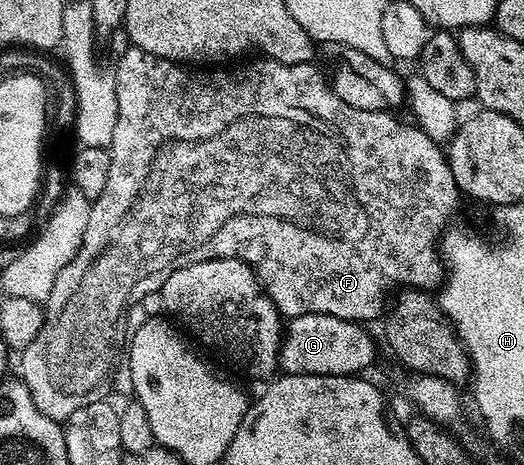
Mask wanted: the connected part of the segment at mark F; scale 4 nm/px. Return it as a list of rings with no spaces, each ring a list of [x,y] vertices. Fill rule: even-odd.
[[[128,45],[128,46],[127,46],[127,47],[126,47],[126,49],[127,49],[127,51],[125,51],[125,52],[124,52],[124,54],[123,54],[123,55],[121,55],[121,56],[120,56],[120,58],[119,58],[119,63],[117,63],[117,64],[116,64],[116,66],[115,66],[115,70],[114,70],[114,69],[113,69],[113,77],[114,77],[114,79],[115,79],[115,84],[116,84],[116,94],[117,94],[117,124],[116,124],[116,128],[115,128],[115,129],[114,129],[114,131],[113,131],[113,138],[112,138],[112,142],[111,142],[111,145],[110,145],[110,147],[109,147],[109,151],[110,151],[110,156],[111,156],[111,159],[110,159],[110,160],[109,160],[109,178],[108,178],[108,180],[107,180],[107,181],[106,181],[106,185],[105,185],[105,190],[104,190],[104,192],[102,192],[102,194],[101,194],[101,196],[98,196],[98,197],[97,197],[97,199],[95,199],[95,201],[92,201],[92,203],[91,203],[91,211],[90,211],[90,212],[89,212],[89,228],[85,228],[85,236],[84,236],[84,237],[83,237],[83,243],[82,243],[82,244],[81,244],[81,248],[80,248],[80,249],[79,249],[79,251],[78,251],[78,252],[77,252],[77,256],[73,256],[73,260],[69,260],[69,264],[65,264],[65,268],[61,268],[61,276],[57,276],[57,284],[53,284],[53,292],[52,292],[52,293],[51,293],[51,295],[50,295],[50,296],[48,296],[48,298],[47,298],[47,301],[46,301],[46,303],[45,303],[45,317],[44,317],[44,320],[43,320],[43,323],[42,323],[42,324],[41,324],[41,332],[37,332],[37,336],[33,336],[33,344],[29,344],[29,345],[28,345],[28,346],[26,346],[26,348],[24,348],[24,350],[22,350],[22,351],[21,351],[21,353],[20,353],[20,354],[19,354],[19,355],[18,355],[18,358],[19,358],[19,370],[17,370],[17,374],[18,374],[18,377],[20,377],[20,378],[22,378],[22,380],[23,380],[23,383],[24,383],[24,384],[25,384],[25,385],[26,385],[26,386],[27,386],[27,387],[28,387],[28,388],[29,388],[29,392],[30,392],[30,393],[31,393],[31,395],[32,395],[32,396],[33,396],[33,404],[37,404],[37,408],[41,408],[41,412],[45,412],[45,416],[49,416],[49,417],[50,417],[50,418],[51,418],[51,419],[53,419],[53,421],[54,421],[54,422],[57,422],[57,423],[60,423],[60,424],[63,424],[63,423],[66,423],[66,420],[67,420],[67,418],[68,418],[68,417],[69,417],[69,416],[73,416],[73,412],[77,412],[77,408],[85,408],[85,404],[93,404],[93,403],[94,403],[94,402],[102,402],[102,401],[104,401],[104,399],[106,399],[106,398],[107,398],[107,397],[108,397],[108,395],[107,395],[107,388],[108,388],[108,392],[109,392],[109,387],[110,387],[110,386],[111,386],[111,385],[112,385],[112,382],[113,382],[113,375],[114,375],[114,373],[115,373],[115,371],[116,371],[116,369],[117,369],[117,367],[118,367],[118,366],[119,366],[119,365],[120,365],[120,362],[121,362],[121,359],[122,359],[122,358],[123,358],[123,357],[124,357],[124,354],[125,354],[125,347],[126,347],[126,346],[127,346],[127,345],[128,345],[128,342],[129,342],[129,339],[128,339],[128,338],[127,338],[127,336],[126,336],[126,332],[125,332],[125,326],[126,326],[126,316],[127,316],[127,314],[128,314],[128,312],[130,312],[130,308],[131,308],[131,306],[132,306],[132,303],[134,303],[134,302],[135,302],[135,301],[136,301],[136,300],[147,300],[147,297],[149,297],[149,296],[150,296],[150,294],[155,294],[155,295],[158,295],[158,294],[159,294],[159,293],[160,293],[160,291],[162,291],[162,289],[163,289],[163,285],[164,285],[164,284],[165,284],[165,280],[169,280],[169,276],[173,276],[173,272],[177,272],[177,268],[185,268],[185,267],[186,267],[186,266],[192,266],[192,265],[193,265],[193,264],[201,264],[201,263],[202,263],[202,262],[204,262],[204,261],[205,261],[205,260],[213,260],[213,259],[214,259],[214,258],[233,258],[233,257],[237,257],[237,258],[242,258],[242,259],[243,259],[243,261],[244,261],[244,262],[247,262],[247,263],[249,263],[249,264],[250,264],[250,265],[251,265],[251,267],[253,267],[253,269],[254,269],[254,271],[255,271],[255,277],[256,277],[256,278],[258,278],[258,279],[259,279],[259,281],[260,281],[260,283],[261,283],[261,286],[262,286],[262,289],[263,289],[263,290],[264,290],[264,291],[265,291],[265,294],[266,294],[266,297],[268,297],[268,298],[272,298],[272,300],[273,300],[273,301],[275,301],[275,306],[276,306],[276,308],[278,308],[278,310],[279,310],[279,313],[280,313],[280,314],[282,314],[282,315],[283,315],[283,317],[284,317],[284,319],[287,319],[287,320],[290,320],[290,319],[293,319],[293,318],[296,318],[296,317],[297,317],[297,316],[301,316],[301,315],[302,315],[302,314],[328,314],[328,315],[329,315],[329,316],[337,316],[337,317],[338,317],[338,318],[344,318],[344,319],[345,319],[345,320],[349,320],[349,321],[350,321],[350,322],[358,322],[358,323],[360,323],[360,324],[371,324],[371,321],[373,321],[373,320],[374,320],[374,318],[379,318],[379,319],[382,319],[382,318],[383,318],[383,317],[384,317],[384,314],[385,314],[385,307],[386,307],[386,306],[387,306],[387,305],[388,305],[388,302],[389,302],[389,295],[390,295],[390,294],[391,294],[391,293],[392,293],[392,292],[395,292],[395,291],[398,291],[398,290],[399,290],[399,289],[400,289],[400,288],[410,288],[410,289],[413,289],[413,290],[422,290],[422,291],[424,291],[424,292],[431,292],[431,291],[434,291],[434,290],[435,290],[435,289],[436,289],[436,288],[439,288],[439,287],[442,287],[442,285],[443,285],[443,283],[444,283],[444,281],[445,281],[445,263],[444,263],[444,261],[443,261],[443,259],[442,259],[442,257],[441,257],[441,250],[440,250],[440,247],[439,247],[439,245],[440,245],[440,242],[441,242],[441,239],[442,239],[442,237],[443,237],[443,232],[444,232],[444,230],[446,230],[446,229],[447,229],[447,227],[448,227],[448,226],[450,226],[450,225],[452,225],[452,222],[453,222],[453,219],[454,219],[454,218],[451,218],[451,217],[453,217],[453,216],[454,216],[454,214],[455,214],[455,213],[457,213],[457,212],[458,212],[458,210],[459,210],[459,201],[461,201],[461,195],[460,195],[460,192],[459,192],[459,185],[458,185],[458,184],[457,184],[457,180],[453,180],[453,172],[452,172],[452,171],[451,171],[451,165],[449,165],[449,164],[448,164],[448,162],[447,162],[447,155],[446,155],[446,153],[445,153],[445,152],[444,152],[444,149],[443,149],[443,148],[442,148],[442,147],[441,147],[441,146],[440,146],[440,143],[437,143],[437,142],[435,142],[435,141],[434,141],[434,140],[433,140],[433,139],[432,139],[432,138],[431,138],[431,137],[430,137],[430,136],[428,136],[428,135],[427,135],[427,133],[425,133],[425,132],[424,132],[424,130],[420,130],[420,129],[419,129],[419,127],[418,127],[418,126],[416,126],[416,125],[414,125],[414,124],[408,124],[408,126],[402,126],[402,124],[401,124],[401,123],[399,123],[399,122],[398,122],[398,120],[397,120],[397,119],[395,119],[395,118],[394,118],[394,117],[395,117],[395,116],[396,116],[396,115],[395,115],[395,114],[394,114],[394,113],[391,113],[391,112],[388,112],[388,111],[386,111],[386,110],[378,110],[378,111],[377,111],[377,112],[365,112],[365,111],[364,111],[364,110],[362,110],[362,109],[361,109],[361,108],[349,108],[349,104],[345,104],[345,100],[341,100],[341,96],[337,96],[337,92],[333,92],[333,88],[332,88],[332,87],[331,87],[331,84],[330,84],[330,81],[329,81],[329,78],[328,78],[328,75],[327,75],[327,74],[326,74],[326,73],[324,73],[324,71],[323,71],[323,70],[322,70],[322,69],[320,69],[320,70],[321,70],[321,71],[319,71],[319,70],[318,70],[318,68],[317,68],[317,67],[318,67],[318,65],[316,65],[316,63],[315,63],[315,62],[306,62],[306,63],[305,63],[305,64],[293,64],[293,65],[292,65],[292,66],[290,66],[290,65],[289,65],[289,64],[281,64],[281,63],[280,63],[280,62],[273,62],[273,61],[270,61],[270,60],[255,60],[255,63],[253,63],[253,64],[252,64],[252,66],[239,66],[239,67],[237,67],[237,68],[236,68],[236,70],[227,70],[227,69],[231,69],[231,68],[215,68],[215,69],[211,69],[211,68],[184,68],[184,67],[183,67],[183,66],[182,66],[182,65],[180,65],[180,63],[178,63],[178,62],[171,62],[171,61],[170,61],[170,60],[168,60],[168,59],[167,59],[167,58],[162,58],[162,57],[161,57],[161,56],[153,56],[153,52],[145,52],[145,51],[144,51],[144,50],[142,50],[142,49],[141,49],[141,48],[137,48],[137,47],[136,47],[136,46],[133,46],[133,45]],[[259,218],[283,218],[283,222],[291,222],[291,234],[259,234],[259,230],[263,230],[263,226],[259,226]]]

